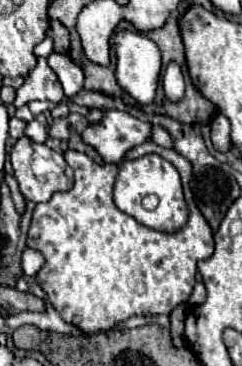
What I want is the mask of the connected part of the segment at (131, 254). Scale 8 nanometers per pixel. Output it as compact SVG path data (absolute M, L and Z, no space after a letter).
M145 142L131 150L133 158L151 152L169 160L181 174L191 216L187 226L179 232L157 232L123 214L113 204L117 166L101 166L87 154L75 150L65 152L65 160L75 172L73 188L69 192L55 192L49 202L37 204L33 210L27 246L45 256L45 264L35 280L47 292L49 302L63 320L75 324L81 332L107 332L133 314L171 314L175 306L189 300L195 286L197 262L213 252L211 226L207 226L207 220L199 214L189 190L193 174L191 162L155 142Z

